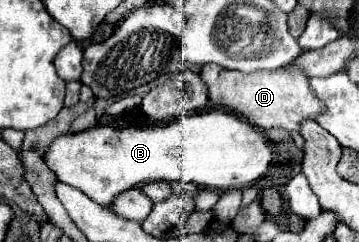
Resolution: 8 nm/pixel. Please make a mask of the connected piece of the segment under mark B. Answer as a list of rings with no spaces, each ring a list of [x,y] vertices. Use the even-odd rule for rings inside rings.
[[[211,109],[181,117],[167,125],[153,127],[129,127],[129,129],[113,129],[113,127],[93,127],[81,133],[67,133],[55,139],[45,153],[47,165],[57,173],[59,181],[83,191],[99,205],[109,205],[119,193],[135,187],[137,183],[151,181],[187,181],[207,189],[243,189],[259,179],[273,161],[273,151],[267,139],[255,131],[255,127],[235,113],[223,109]]]

